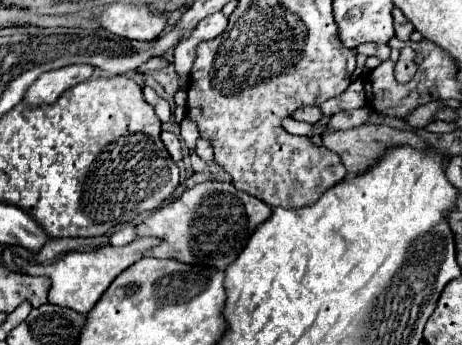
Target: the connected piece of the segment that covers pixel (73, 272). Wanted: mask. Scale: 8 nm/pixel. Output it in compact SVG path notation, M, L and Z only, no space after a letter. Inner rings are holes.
M140 238L134 240L122 248L116 246L104 246L92 252L68 252L62 258L58 258L54 264L48 266L48 276L52 278L52 286L48 292L48 302L50 304L58 304L58 306L66 306L70 310L88 314L92 310L92 306L98 302L98 298L104 294L104 290L110 286L110 282L124 272L128 266L132 266L136 260L142 258L144 250L158 246L158 238Z

